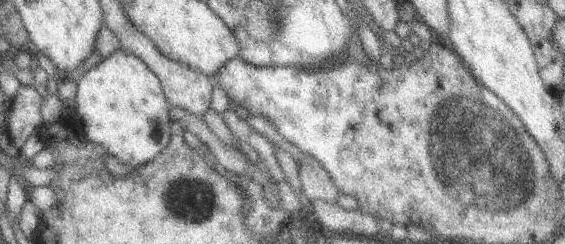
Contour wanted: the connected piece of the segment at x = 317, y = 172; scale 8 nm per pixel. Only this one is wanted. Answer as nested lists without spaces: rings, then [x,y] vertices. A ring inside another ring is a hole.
[[[301,153],[299,157],[298,180],[302,194],[310,201],[333,202],[340,200],[340,196],[331,183],[327,172],[309,155]]]

